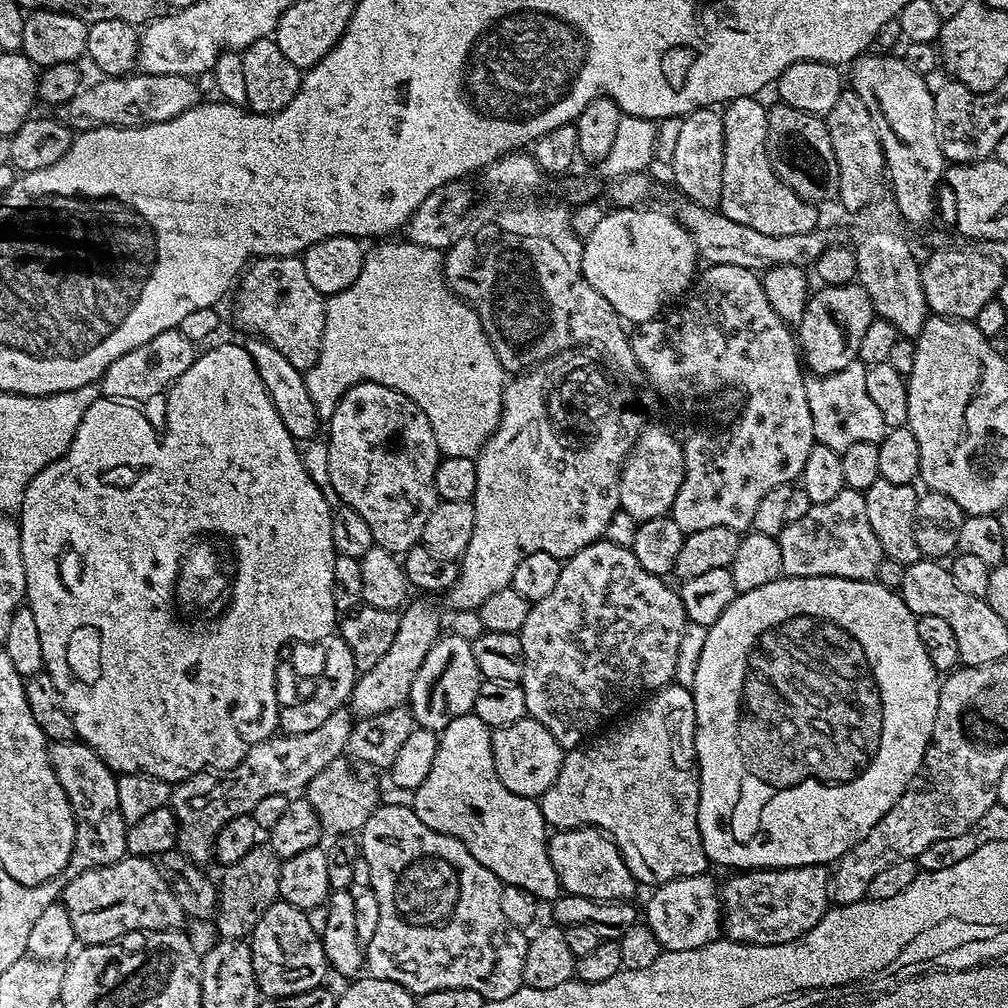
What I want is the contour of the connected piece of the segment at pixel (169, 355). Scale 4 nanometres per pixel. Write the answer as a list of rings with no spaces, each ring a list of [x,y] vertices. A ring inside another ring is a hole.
[[[171,328],[154,338],[150,342],[142,342],[142,346],[134,346],[122,358],[110,362],[104,375],[100,377],[98,383],[101,393],[107,399],[121,402],[140,402],[136,400],[152,400],[156,395],[167,393],[172,387],[172,383],[196,361],[198,355],[197,345],[186,334],[182,334],[179,328]]]

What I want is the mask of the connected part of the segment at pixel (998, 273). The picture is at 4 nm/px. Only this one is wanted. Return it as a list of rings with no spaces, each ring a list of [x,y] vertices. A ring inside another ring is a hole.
[[[959,246],[941,248],[927,253],[920,265],[920,281],[926,294],[929,313],[953,320],[975,321],[978,310],[996,298],[998,286],[1006,278],[1006,269],[994,258],[968,246],[963,252]]]

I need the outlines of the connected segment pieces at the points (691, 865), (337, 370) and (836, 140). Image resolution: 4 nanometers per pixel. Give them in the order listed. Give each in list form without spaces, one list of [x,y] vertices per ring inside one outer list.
[[[675,682],[667,684],[664,688],[659,688],[657,692],[651,693],[640,706],[641,708],[637,712],[629,711],[627,713],[627,716],[629,715],[628,720],[621,719],[619,721],[621,724],[613,732],[605,731],[603,734],[597,735],[595,738],[581,744],[580,747],[569,748],[563,753],[560,773],[557,776],[557,780],[545,790],[542,797],[542,807],[544,810],[544,823],[553,829],[599,828],[601,832],[608,833],[615,840],[632,877],[641,885],[650,884],[649,886],[657,886],[668,883],[672,879],[682,879],[690,875],[702,875],[707,873],[710,868],[710,861],[704,849],[704,843],[700,837],[700,827],[698,826],[700,777],[696,767],[696,707],[694,706],[692,689],[683,688],[681,684]]]
[[[392,242],[369,247],[364,254],[362,274],[354,278],[354,284],[327,297],[326,330],[318,362],[304,373],[306,390],[310,390],[321,421],[326,422],[334,414],[342,394],[355,384],[378,382],[396,388],[430,418],[441,457],[475,457],[498,426],[504,408],[506,373],[502,362],[498,362],[498,354],[494,354],[494,346],[490,346],[490,338],[478,314],[448,287],[444,278],[445,253],[411,242],[388,243]]]
[[[842,90],[838,102],[834,102],[826,113],[826,123],[830,146],[834,146],[834,158],[838,158],[838,204],[848,212],[860,212],[875,198],[886,176],[884,151],[870,118],[870,110],[866,110],[866,102],[862,102],[856,92]]]

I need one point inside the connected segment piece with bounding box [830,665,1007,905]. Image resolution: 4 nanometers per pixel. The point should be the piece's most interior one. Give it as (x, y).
(964, 765)

